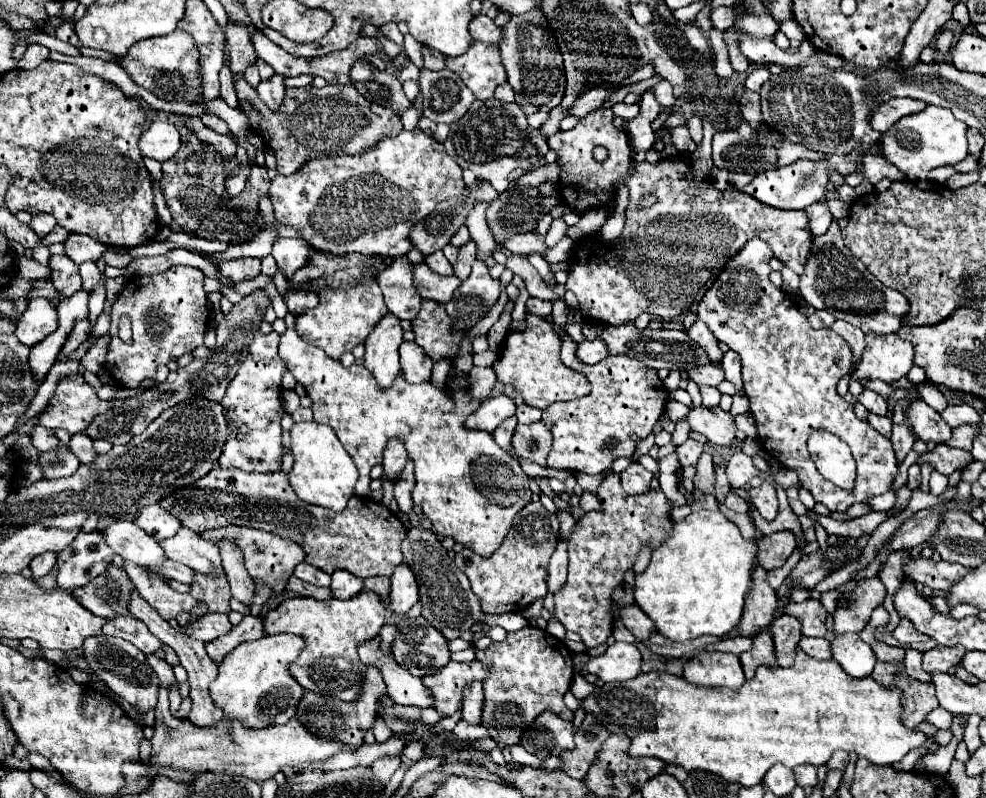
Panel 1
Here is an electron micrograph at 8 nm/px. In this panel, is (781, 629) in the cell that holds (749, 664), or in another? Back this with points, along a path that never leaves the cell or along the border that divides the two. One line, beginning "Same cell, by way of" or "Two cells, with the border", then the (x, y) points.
Two cells, with the border (768, 630), (768, 632), (770, 632), (771, 634), (771, 637), (773, 638), (774, 650), (776, 653), (776, 666)

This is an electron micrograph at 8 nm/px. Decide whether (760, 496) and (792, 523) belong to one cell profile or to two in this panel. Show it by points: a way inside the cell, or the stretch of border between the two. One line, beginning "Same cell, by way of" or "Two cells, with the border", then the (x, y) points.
Two cells, with the border (756, 509), (768, 522), (772, 522), (776, 518), (779, 512), (779, 504), (775, 485)

